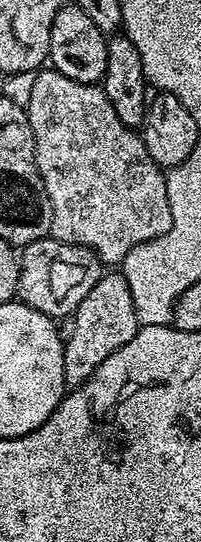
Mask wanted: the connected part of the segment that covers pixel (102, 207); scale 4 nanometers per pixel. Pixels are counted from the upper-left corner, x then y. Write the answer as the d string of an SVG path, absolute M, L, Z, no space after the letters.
M41 70L35 75L35 87L31 89L31 102L28 109L33 141L35 142L35 154L37 155L37 169L43 178L43 186L47 190L47 198L51 202L51 230L49 236L57 239L62 244L78 244L81 247L89 247L105 266L117 266L125 259L125 255L136 244L145 244L148 240L154 240L165 236L167 230L171 230L171 206L167 198L166 173L151 158L147 152L147 146L143 142L140 131L128 128L119 120L119 114L115 114L115 106L107 98L104 87L96 84L84 84L75 82L75 78L67 78L63 74L52 70Z

